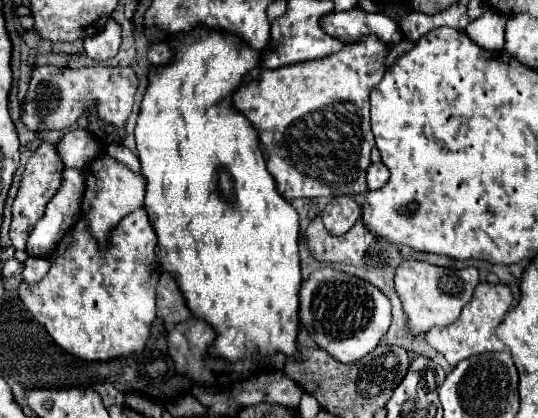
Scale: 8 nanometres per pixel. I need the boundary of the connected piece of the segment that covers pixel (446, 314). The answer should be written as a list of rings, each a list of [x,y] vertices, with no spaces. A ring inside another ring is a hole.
[[[404,259],[396,269],[396,293],[402,301],[412,333],[426,333],[430,327],[446,327],[460,317],[462,307],[472,299],[472,291],[478,285],[478,269],[452,269],[436,267],[416,259]]]

